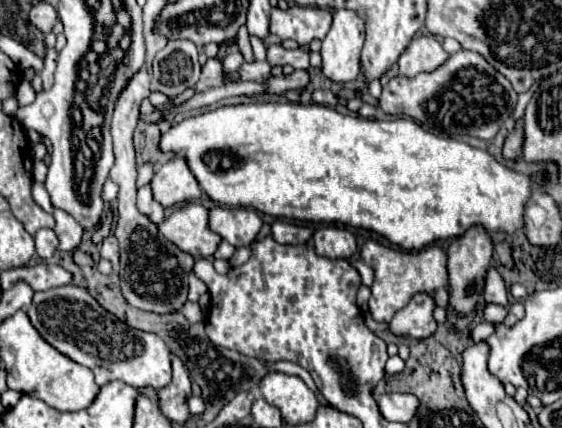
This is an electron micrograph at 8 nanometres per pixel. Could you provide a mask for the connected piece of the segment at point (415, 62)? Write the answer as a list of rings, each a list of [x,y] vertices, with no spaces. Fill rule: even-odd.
[[[419,36],[413,38],[411,44],[405,48],[405,52],[399,58],[399,74],[413,78],[419,72],[433,72],[439,68],[449,54],[441,48],[441,44],[431,36]]]

